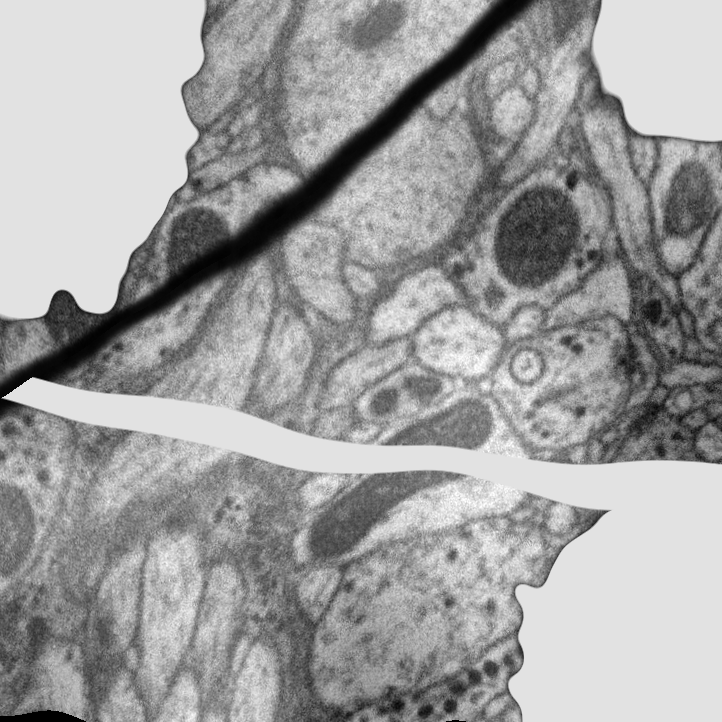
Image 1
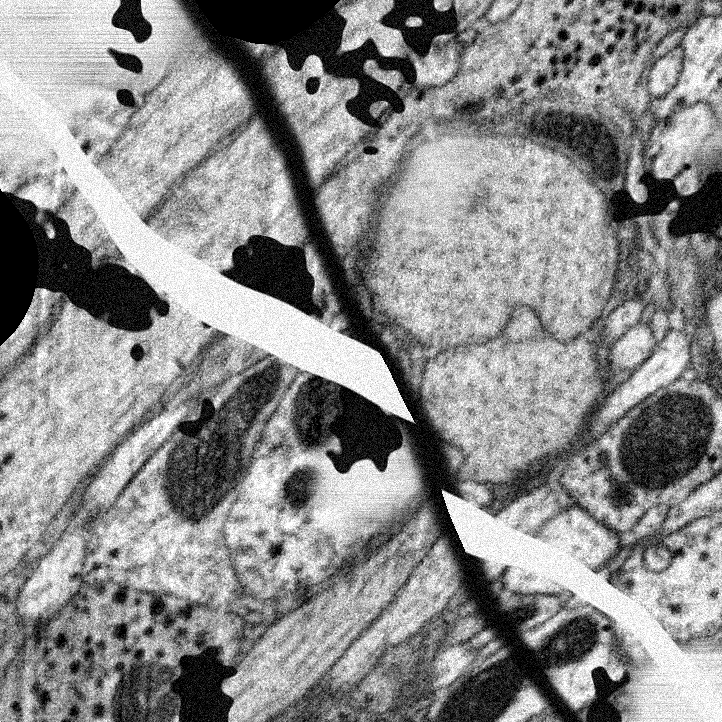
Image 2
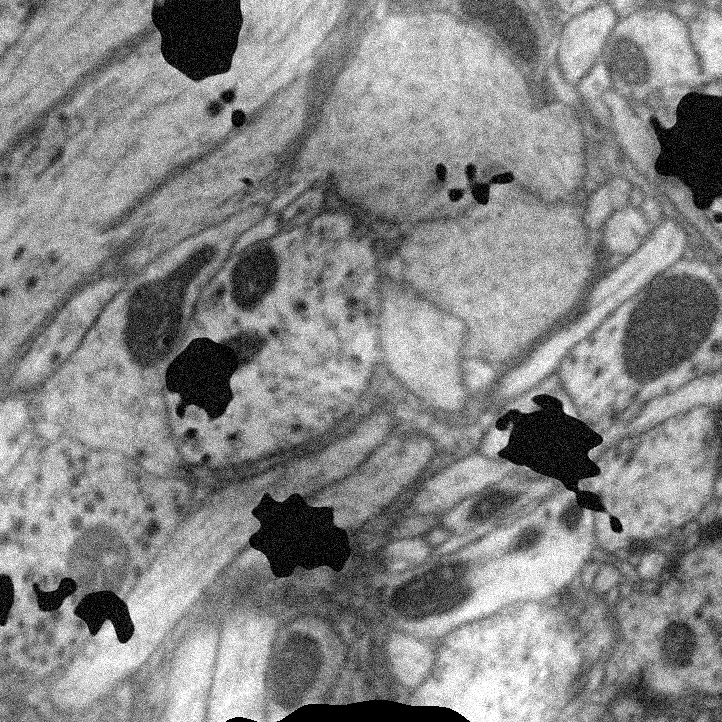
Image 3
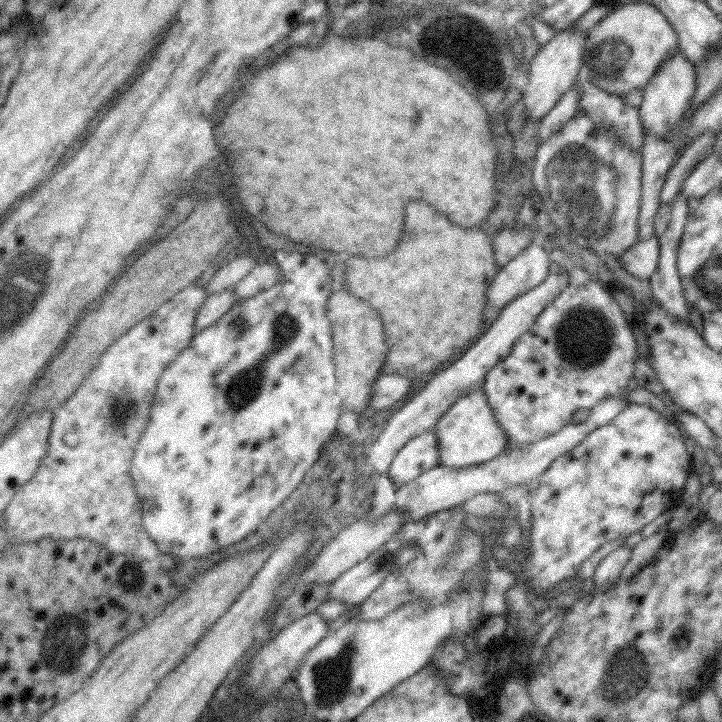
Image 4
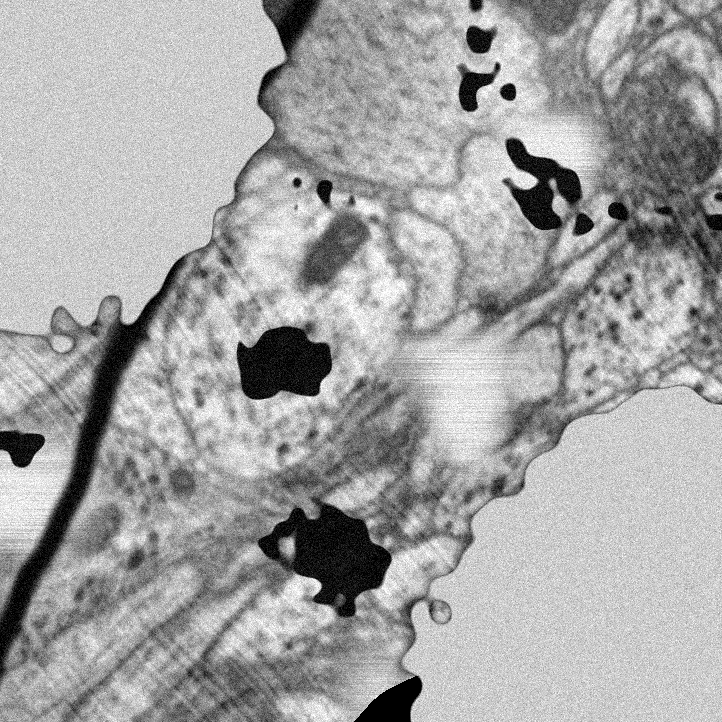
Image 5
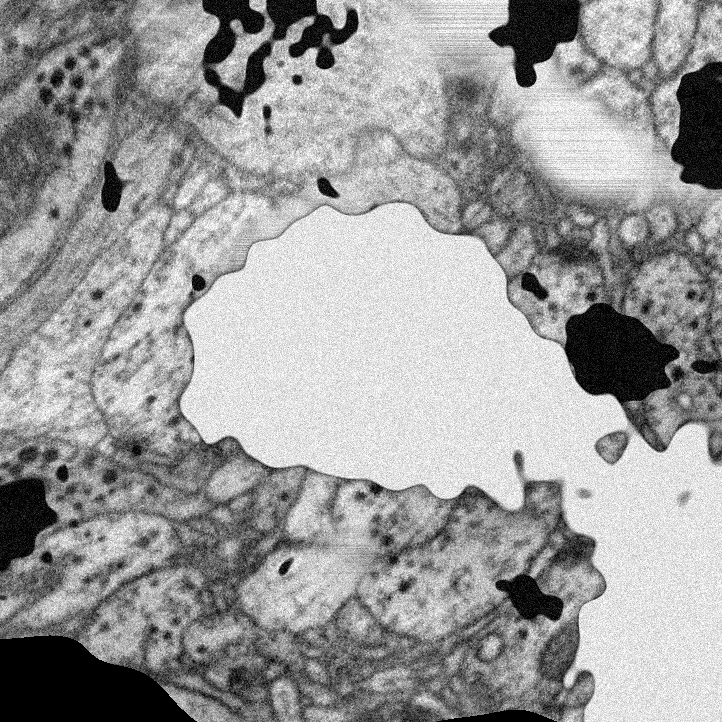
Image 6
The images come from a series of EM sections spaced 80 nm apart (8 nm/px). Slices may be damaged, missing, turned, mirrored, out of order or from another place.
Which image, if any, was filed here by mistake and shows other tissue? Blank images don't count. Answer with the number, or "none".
none

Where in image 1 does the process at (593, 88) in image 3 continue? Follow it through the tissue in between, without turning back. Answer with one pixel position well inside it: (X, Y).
(572, 30)

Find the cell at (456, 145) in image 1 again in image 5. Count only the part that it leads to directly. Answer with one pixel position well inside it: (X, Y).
(511, 207)

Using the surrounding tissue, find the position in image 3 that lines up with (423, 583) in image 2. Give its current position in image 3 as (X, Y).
(384, 469)

